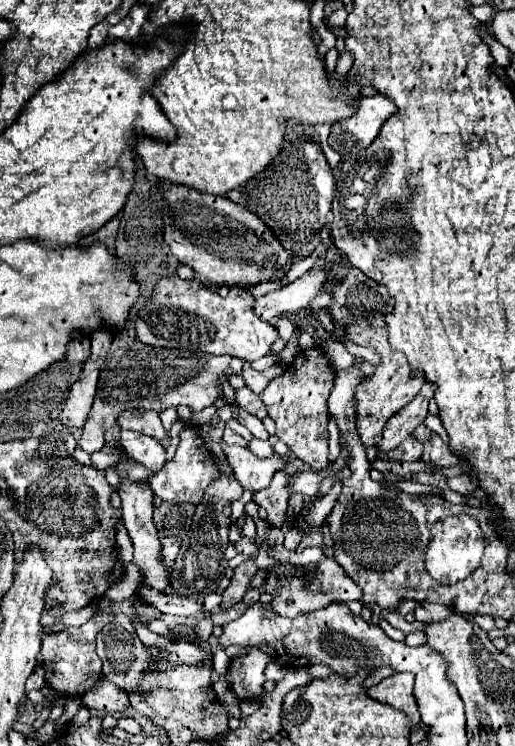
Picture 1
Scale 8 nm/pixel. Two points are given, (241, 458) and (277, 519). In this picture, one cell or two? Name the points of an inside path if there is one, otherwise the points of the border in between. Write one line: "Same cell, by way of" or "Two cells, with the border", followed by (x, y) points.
Two cells, with the border (254, 494), (268, 487), (274, 478), (274, 473), (282, 470)

